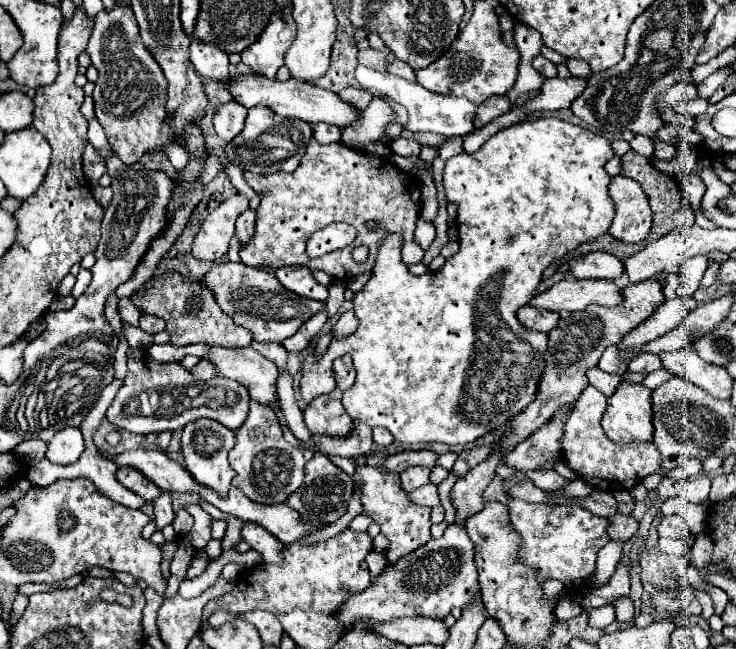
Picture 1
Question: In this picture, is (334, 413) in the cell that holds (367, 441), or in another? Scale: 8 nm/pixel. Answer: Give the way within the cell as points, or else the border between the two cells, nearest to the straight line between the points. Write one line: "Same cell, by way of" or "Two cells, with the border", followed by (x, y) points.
Two cells, with the border (313, 435), (330, 436), (332, 437), (332, 439), (346, 439), (346, 437), (350, 436), (351, 432), (354, 431), (355, 422)

